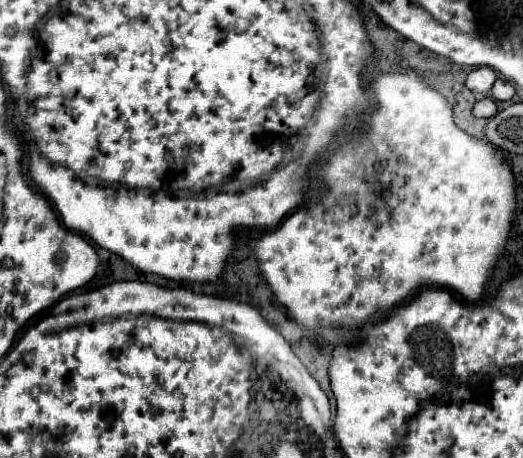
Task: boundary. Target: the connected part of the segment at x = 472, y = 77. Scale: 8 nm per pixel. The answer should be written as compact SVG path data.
M483 66L483 68L475 68L473 72L469 72L465 84L467 84L467 88L469 88L471 92L487 94L487 92L493 88L493 82L495 82L495 80L497 80L495 72L493 72L491 68Z

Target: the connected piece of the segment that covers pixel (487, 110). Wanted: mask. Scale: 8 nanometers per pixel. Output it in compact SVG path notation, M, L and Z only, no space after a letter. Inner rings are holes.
M485 98L485 100L477 102L475 108L473 108L473 114L475 114L477 118L493 118L495 112L497 112L497 104L495 104L495 100L491 100L491 98Z

